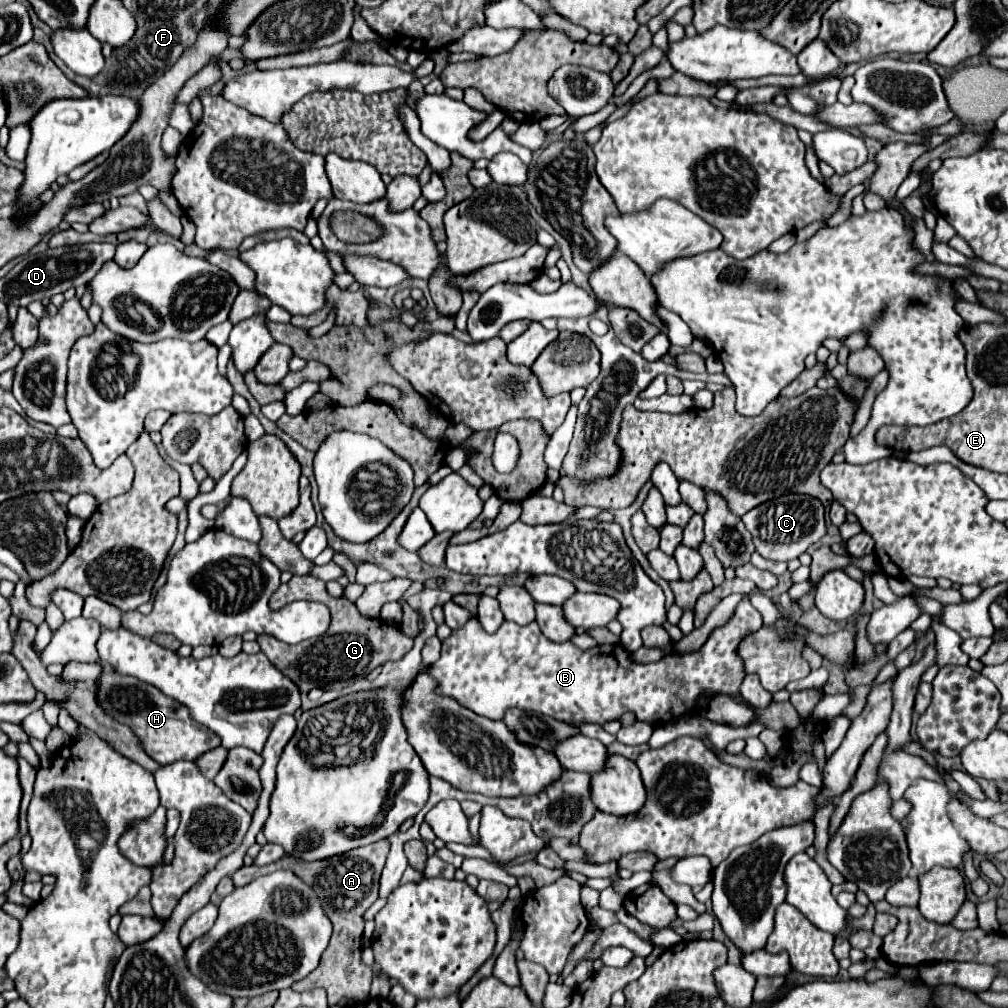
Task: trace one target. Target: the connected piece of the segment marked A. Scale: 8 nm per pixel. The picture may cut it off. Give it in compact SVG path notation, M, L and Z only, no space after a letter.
M379 840L379 842L373 842L369 846L355 848L343 856L335 856L335 858L319 860L319 862L305 862L305 868L303 868L301 860L295 862L291 856L287 856L275 864L267 864L261 868L259 866L243 866L231 876L235 886L245 886L255 876L271 874L271 872L281 870L281 868L291 868L309 886L317 886L317 892L321 894L323 908L333 922L333 936L331 936L329 948L325 950L325 954L321 958L319 970L309 974L305 980L293 984L295 992L323 988L327 992L329 1006L335 1006L341 998L359 1000L359 1002L367 1000L369 986L371 986L371 968L361 962L361 936L363 936L363 926L365 926L363 914L377 900L379 876L381 876L381 870L385 866L387 854L389 854L389 840Z

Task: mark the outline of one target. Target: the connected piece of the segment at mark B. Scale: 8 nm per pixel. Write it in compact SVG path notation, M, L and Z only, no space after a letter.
M743 598L735 610L735 616L723 628L717 628L699 652L691 654L671 652L655 664L633 664L629 660L629 652L619 646L615 646L611 654L601 654L599 648L581 652L571 642L555 644L541 634L537 622L521 628L515 622L503 622L497 634L487 634L483 626L477 622L477 618L473 618L463 628L453 630L453 634L443 642L439 662L435 662L429 668L421 666L421 672L429 672L439 680L437 688L439 694L447 694L455 698L459 704L471 708L475 714L487 716L491 720L501 720L507 708L521 708L529 712L547 714L557 720L605 724L607 720L621 718L625 712L631 710L637 714L637 720L659 724L693 710L703 694L737 694L745 678L737 646L747 634L759 630L762 625L761 614L751 606L751 602L747 602L747 598Z

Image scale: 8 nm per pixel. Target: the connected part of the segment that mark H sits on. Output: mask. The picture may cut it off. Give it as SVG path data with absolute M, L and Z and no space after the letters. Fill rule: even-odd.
M117 672L101 674L97 678L97 702L105 714L113 716L117 722L129 726L139 738L143 750L161 764L171 764L177 760L195 760L211 748L221 744L219 736L205 730L205 726L193 722L187 708L181 708L179 702L165 696L155 686L141 682L133 676L123 676Z

